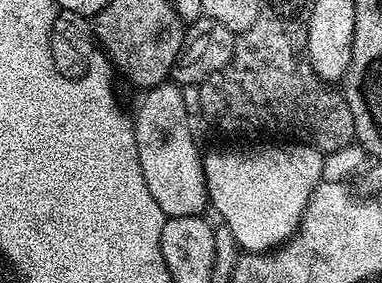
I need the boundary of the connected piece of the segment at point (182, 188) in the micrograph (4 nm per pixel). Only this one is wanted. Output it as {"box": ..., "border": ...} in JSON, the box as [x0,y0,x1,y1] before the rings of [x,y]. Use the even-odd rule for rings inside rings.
{"box":[132,83,210,218],"border":[[[173,83],[149,88],[132,119],[142,177],[165,218],[201,215],[210,201],[203,156],[192,137],[188,109],[181,91]]]}

